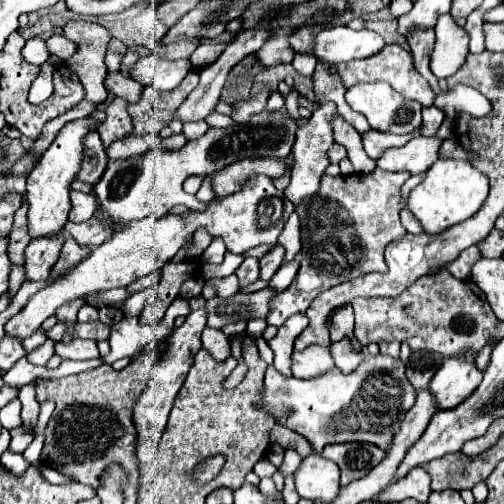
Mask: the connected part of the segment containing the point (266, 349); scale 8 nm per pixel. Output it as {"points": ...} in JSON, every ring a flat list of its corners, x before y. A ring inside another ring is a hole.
{"points":[[258,337,258,339,256,339,255,343,258,347,260,357,267,364,271,365,273,363,274,354,270,348,270,346,268,345,268,343,264,340,263,337]]}

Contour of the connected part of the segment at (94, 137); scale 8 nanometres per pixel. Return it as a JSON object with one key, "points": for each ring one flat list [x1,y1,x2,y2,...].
{"points":[[92,131,92,135,88,135,86,143,84,143,84,161,82,161,78,179,86,181,86,183,96,183,100,179,100,175,104,173,106,163,108,163,108,157,104,151,102,139,96,131]]}

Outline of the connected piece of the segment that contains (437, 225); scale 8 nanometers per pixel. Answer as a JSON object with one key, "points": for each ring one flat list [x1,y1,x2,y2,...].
{"points":[[438,159,428,171,426,179,410,193,408,207,422,223,426,233,440,233,450,225,456,225,464,219,470,219,480,211,490,191,488,177,472,167,470,161,460,159]]}

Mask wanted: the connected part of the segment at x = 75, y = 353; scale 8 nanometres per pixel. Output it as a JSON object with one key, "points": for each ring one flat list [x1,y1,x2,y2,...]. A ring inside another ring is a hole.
{"points":[[74,339,70,343,56,342,55,353,63,360,89,360,100,357,97,342,90,339]]}

